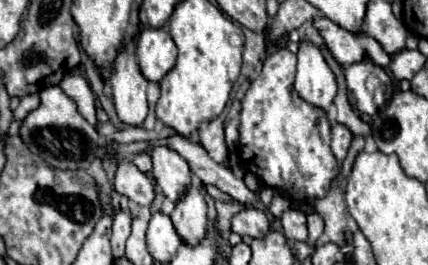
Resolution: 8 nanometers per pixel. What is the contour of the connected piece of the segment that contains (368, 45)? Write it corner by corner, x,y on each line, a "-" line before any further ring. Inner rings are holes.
328,18
314,20
314,28
320,32
326,48
336,58
336,62
340,62
340,66
360,62
364,56
370,56
382,68
390,66
392,58
380,48
380,44
374,38
366,34
352,34
340,28
338,24
330,22

